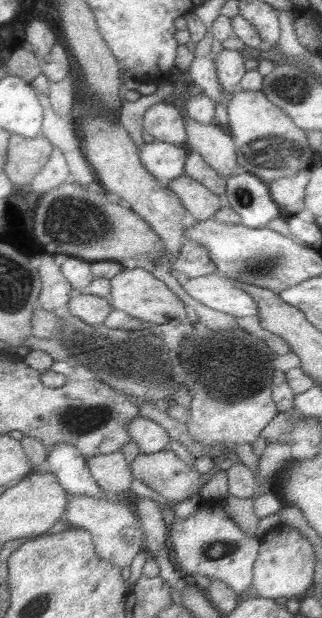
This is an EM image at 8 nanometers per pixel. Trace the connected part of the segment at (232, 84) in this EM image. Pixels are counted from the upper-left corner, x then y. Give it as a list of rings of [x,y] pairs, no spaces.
[[[222,49],[218,55],[212,55],[212,61],[216,65],[218,85],[222,91],[228,93],[228,99],[230,99],[234,95],[234,91],[238,89],[238,83],[242,81],[244,73],[246,73],[246,69],[244,69],[246,55],[242,51]]]

